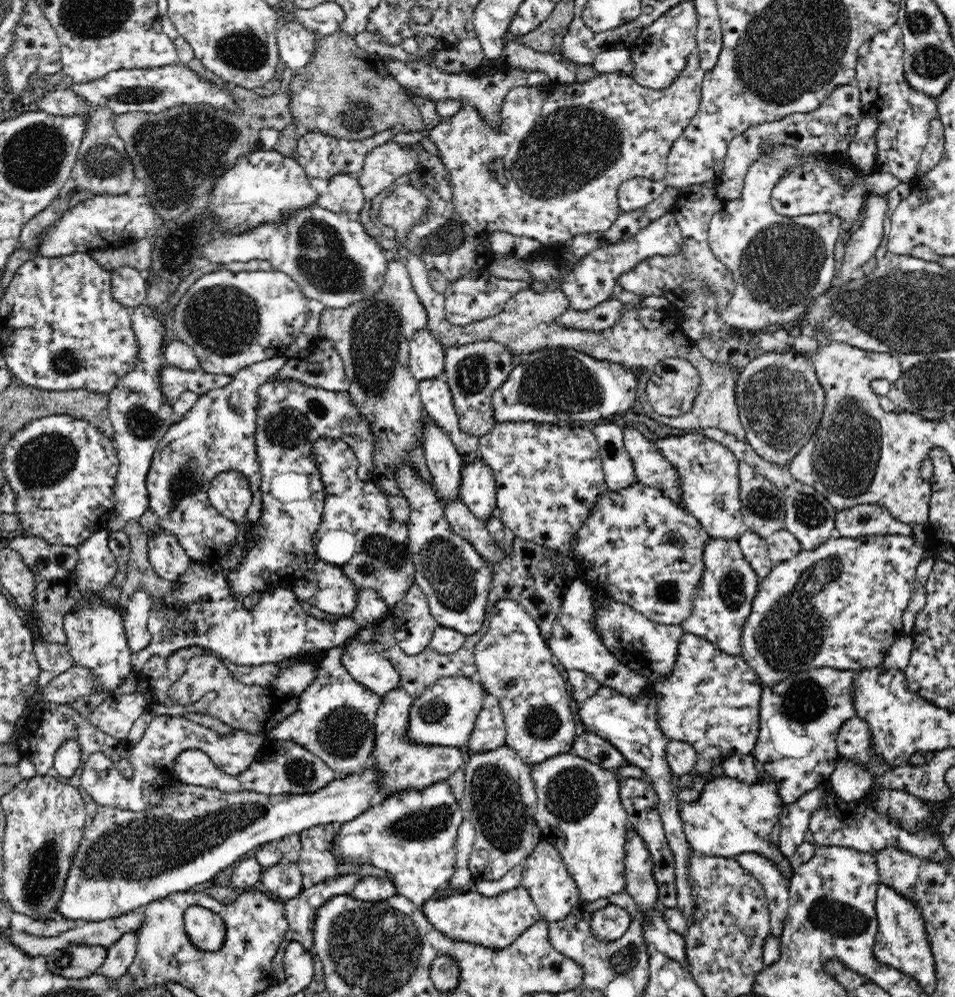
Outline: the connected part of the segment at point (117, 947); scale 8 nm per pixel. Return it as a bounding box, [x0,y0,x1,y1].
[97,931,139,981]

